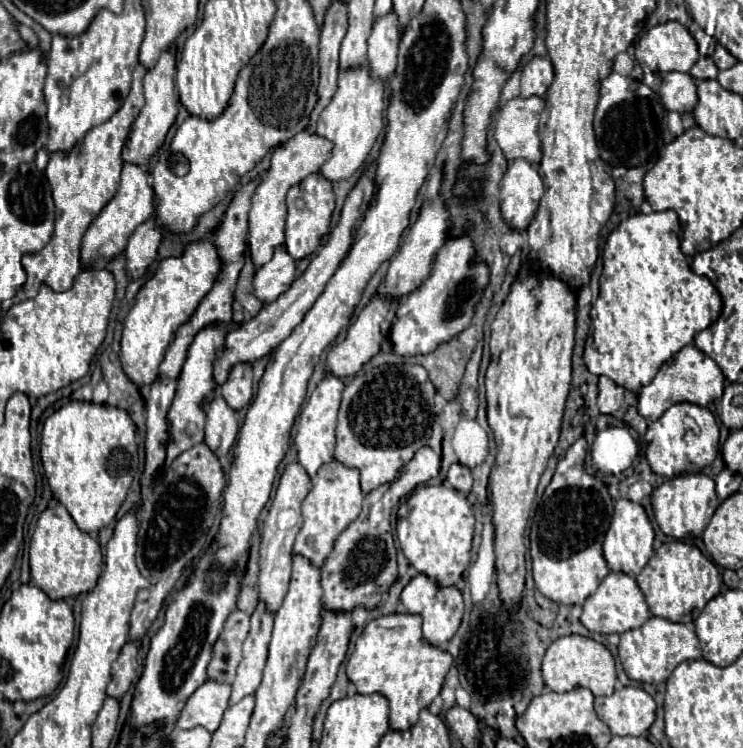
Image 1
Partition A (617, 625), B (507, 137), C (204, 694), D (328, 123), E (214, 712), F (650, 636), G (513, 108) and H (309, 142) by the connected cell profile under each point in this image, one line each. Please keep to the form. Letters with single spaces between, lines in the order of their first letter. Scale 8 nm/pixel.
A
B G
C E
D
F
H

